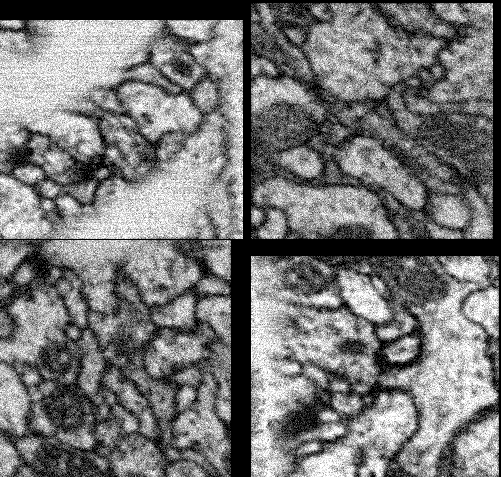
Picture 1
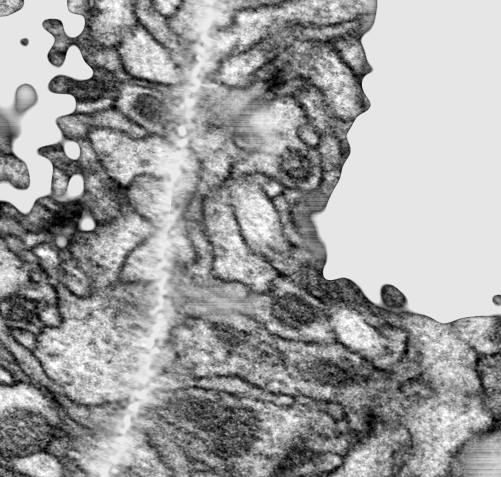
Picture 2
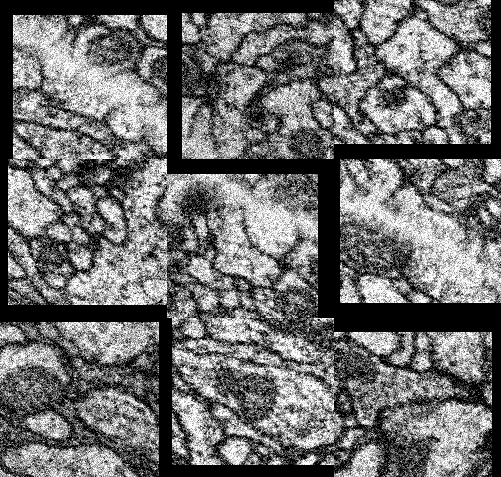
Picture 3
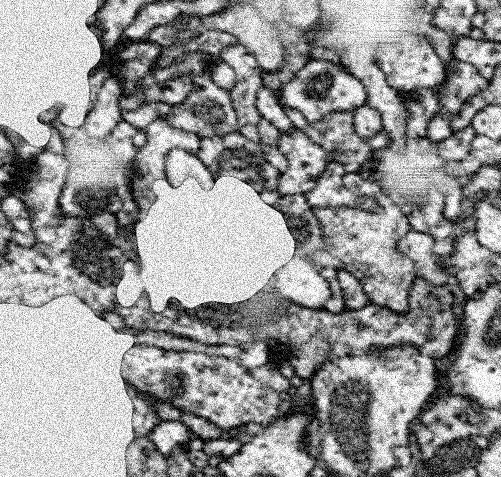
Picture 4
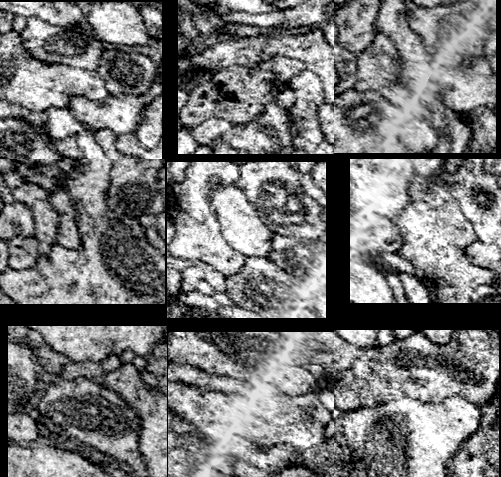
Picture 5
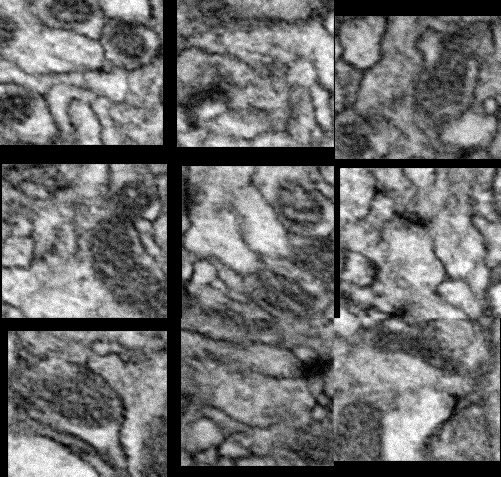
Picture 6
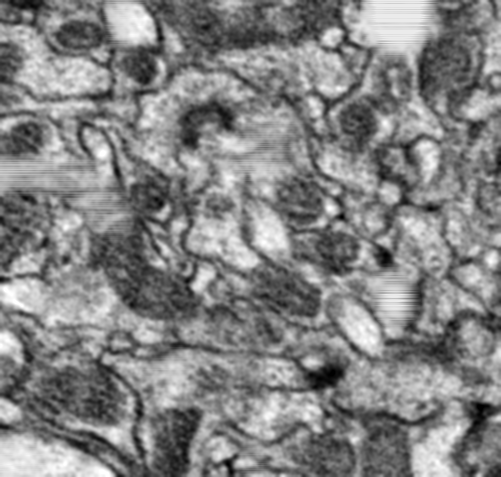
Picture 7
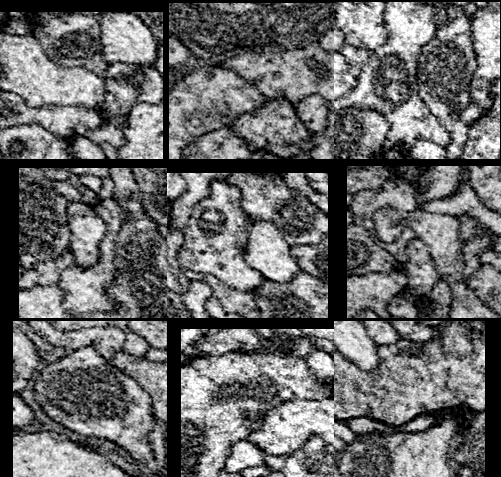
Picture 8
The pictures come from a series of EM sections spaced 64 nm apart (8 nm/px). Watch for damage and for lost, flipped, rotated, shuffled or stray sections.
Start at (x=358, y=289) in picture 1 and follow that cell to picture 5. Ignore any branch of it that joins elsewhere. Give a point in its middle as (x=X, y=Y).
(x=360, y=282)

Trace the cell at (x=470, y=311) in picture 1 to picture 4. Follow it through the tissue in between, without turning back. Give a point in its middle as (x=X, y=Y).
(x=418, y=247)

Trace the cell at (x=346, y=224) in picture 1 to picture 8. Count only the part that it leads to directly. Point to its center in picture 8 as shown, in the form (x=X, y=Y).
(x=73, y=474)

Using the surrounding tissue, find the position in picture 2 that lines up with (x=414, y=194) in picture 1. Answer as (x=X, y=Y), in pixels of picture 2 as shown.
(x=163, y=472)

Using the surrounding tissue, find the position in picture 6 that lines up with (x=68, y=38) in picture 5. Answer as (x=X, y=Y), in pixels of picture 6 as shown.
(x=70, y=4)

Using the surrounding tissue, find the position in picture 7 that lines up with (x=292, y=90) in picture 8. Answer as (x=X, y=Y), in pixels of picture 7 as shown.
(x=290, y=88)

